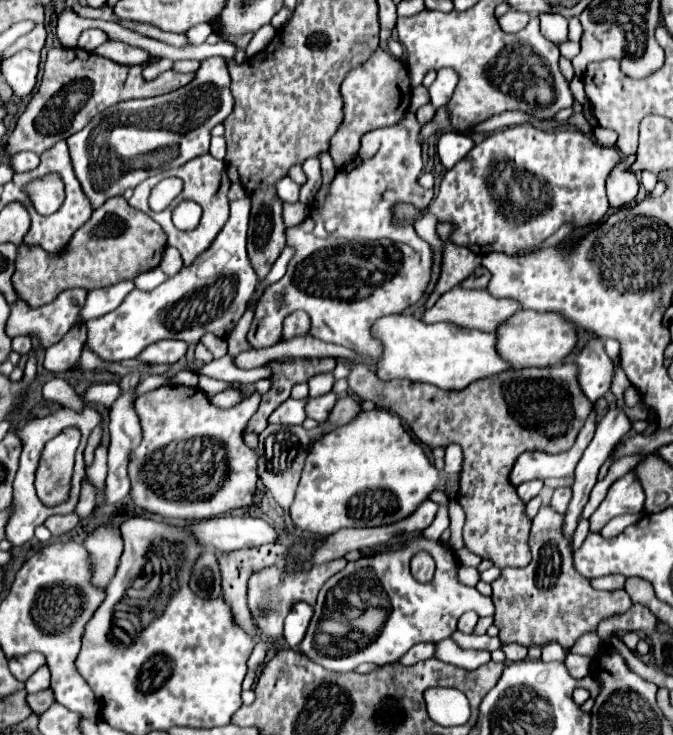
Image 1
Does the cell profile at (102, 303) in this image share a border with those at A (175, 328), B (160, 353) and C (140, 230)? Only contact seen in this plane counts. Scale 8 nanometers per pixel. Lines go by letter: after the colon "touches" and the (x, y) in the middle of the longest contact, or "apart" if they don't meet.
A: touches (112, 309)
B: apart
C: touches (109, 285)

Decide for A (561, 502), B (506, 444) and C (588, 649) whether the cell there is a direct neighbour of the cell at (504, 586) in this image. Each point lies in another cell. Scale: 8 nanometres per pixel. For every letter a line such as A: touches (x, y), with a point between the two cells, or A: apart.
A: touches (554, 509)
B: touches (529, 551)
C: touches (579, 637)

